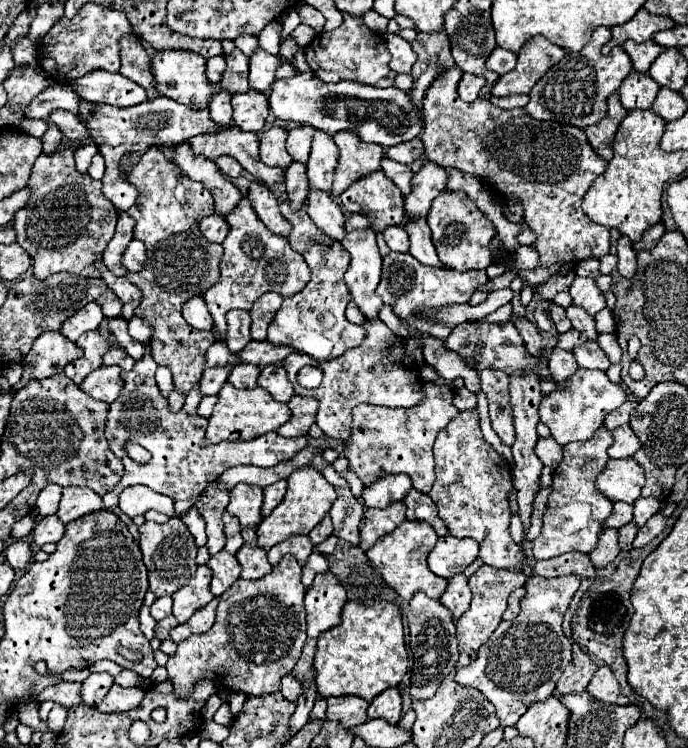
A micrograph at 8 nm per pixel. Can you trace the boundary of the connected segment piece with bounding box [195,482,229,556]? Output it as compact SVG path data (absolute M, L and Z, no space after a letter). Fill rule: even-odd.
M215 482L209 488L205 488L205 494L201 494L201 498L195 504L195 508L201 512L201 516L207 522L207 538L209 538L207 550L211 556L221 552L227 542L221 522L221 514L227 508L227 504L229 504L229 492Z

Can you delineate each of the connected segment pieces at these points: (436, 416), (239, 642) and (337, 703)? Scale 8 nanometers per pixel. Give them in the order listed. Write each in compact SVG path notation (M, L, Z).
M423 384L425 388L425 404L417 408L385 408L359 404L353 410L353 434L351 442L345 448L343 456L349 460L351 468L357 472L363 484L371 484L383 474L407 474L411 484L419 492L429 492L433 484L433 442L441 428L445 428L455 416L457 408L453 406L453 388Z
M283 556L281 562L259 580L237 580L219 598L217 620L209 632L191 636L177 646L175 656L167 662L169 680L177 688L177 696L187 696L193 684L209 678L221 690L243 694L279 692L281 678L289 674L301 658L305 644L305 586L301 584L301 566L295 556Z
M337 696L327 698L327 720L337 720L347 728L367 722L369 702L359 696Z

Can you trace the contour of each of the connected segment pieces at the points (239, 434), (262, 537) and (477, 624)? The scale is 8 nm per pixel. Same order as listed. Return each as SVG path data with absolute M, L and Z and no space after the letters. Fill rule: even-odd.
M225 382L223 388L217 394L217 404L213 408L213 414L209 416L207 426L207 438L211 444L219 442L233 442L233 440L253 440L257 436L263 436L267 432L277 430L291 418L291 410L287 404L273 400L273 396L265 388L245 388L237 390L233 384Z
M297 468L287 478L287 494L285 494L283 502L267 518L263 518L261 524L257 526L259 546L263 550L269 550L271 546L283 542L285 538L289 538L293 534L309 534L321 522L321 518L331 510L335 500L337 500L337 492L323 478L321 472L317 472L315 468Z
M527 560L521 562L521 570L499 570L499 568L491 568L491 566L481 566L471 578L469 578L469 586L473 590L473 600L469 610L457 620L457 638L459 638L459 662L455 668L461 668L465 664L469 664L471 660L477 658L477 650L481 648L481 644L485 644L489 640L489 636L495 632L495 628L501 622L501 614L507 608L507 596L511 594L513 588L519 588L525 584L525 580L533 574L531 566L527 564Z

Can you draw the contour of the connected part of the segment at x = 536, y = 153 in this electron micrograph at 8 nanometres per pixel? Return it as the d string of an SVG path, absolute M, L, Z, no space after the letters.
M447 68L441 76L433 80L423 98L423 146L425 158L437 162L443 168L457 168L461 172L477 176L483 184L493 186L493 192L505 200L521 202L525 208L525 222L537 234L535 250L541 256L541 264L569 264L587 258L601 258L609 254L609 230L595 224L581 210L581 200L593 180L601 176L607 162L593 152L585 132L575 126L559 122L539 122L531 118L525 108L501 110L489 100L463 102L457 94L457 84L461 80L461 68Z

